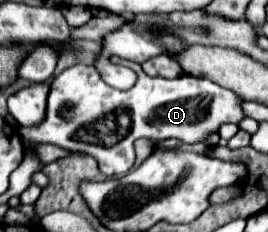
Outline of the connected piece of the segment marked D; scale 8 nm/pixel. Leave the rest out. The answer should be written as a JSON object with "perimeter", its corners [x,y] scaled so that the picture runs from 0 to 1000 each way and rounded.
{"perimeter":[[[418,241],[418,276],[448,276],[470,293],[493,293],[515,328],[507,362],[485,388],[433,388],[403,371],[373,310],[351,284],[284,276],[254,302],[239,302],[224,328],[194,353],[194,397],[179,414],[179,483],[149,543],[119,552],[67,552],[90,612],[157,612],[157,621],[209,621],[224,638],[269,647],[269,655],[313,655],[366,690],[366,716],[381,750],[396,759],[463,759],[500,716],[500,612],[515,595],[560,595],[575,612],[619,603],[619,595],[664,595],[687,621],[739,621],[761,612],[784,578],[806,578],[813,552],[843,526],[888,534],[903,509],[918,509],[903,474],[903,422],[873,405],[866,388],[843,388],[769,336],[709,336],[701,319],[679,319],[672,336],[619,345],[619,336],[567,336],[552,319],[530,319],[522,276],[500,276],[485,259]]]}

